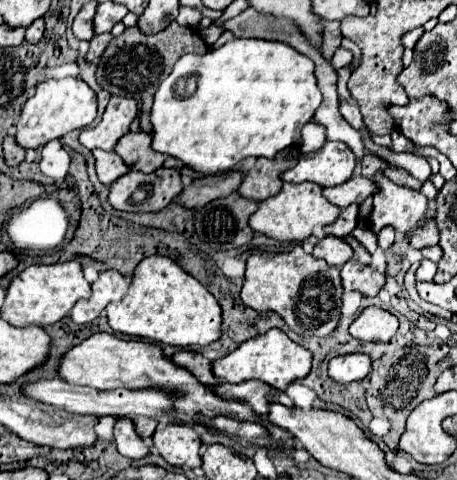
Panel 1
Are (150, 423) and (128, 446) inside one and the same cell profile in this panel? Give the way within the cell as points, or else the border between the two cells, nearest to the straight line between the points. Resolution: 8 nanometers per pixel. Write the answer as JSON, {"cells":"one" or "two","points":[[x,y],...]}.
{"cells":"two","points":[[132,418],[135,430],[142,439]]}

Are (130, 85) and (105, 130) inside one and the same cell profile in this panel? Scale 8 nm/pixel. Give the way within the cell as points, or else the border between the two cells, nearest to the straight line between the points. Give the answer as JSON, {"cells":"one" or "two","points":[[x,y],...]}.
{"cells":"two","points":[[112,95],[134,97],[135,100],[138,100],[139,111],[137,121]]}

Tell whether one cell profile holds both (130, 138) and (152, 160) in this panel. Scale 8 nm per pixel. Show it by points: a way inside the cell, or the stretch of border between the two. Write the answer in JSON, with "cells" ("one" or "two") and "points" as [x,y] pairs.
{"cells":"one","points":[[143,147]]}

